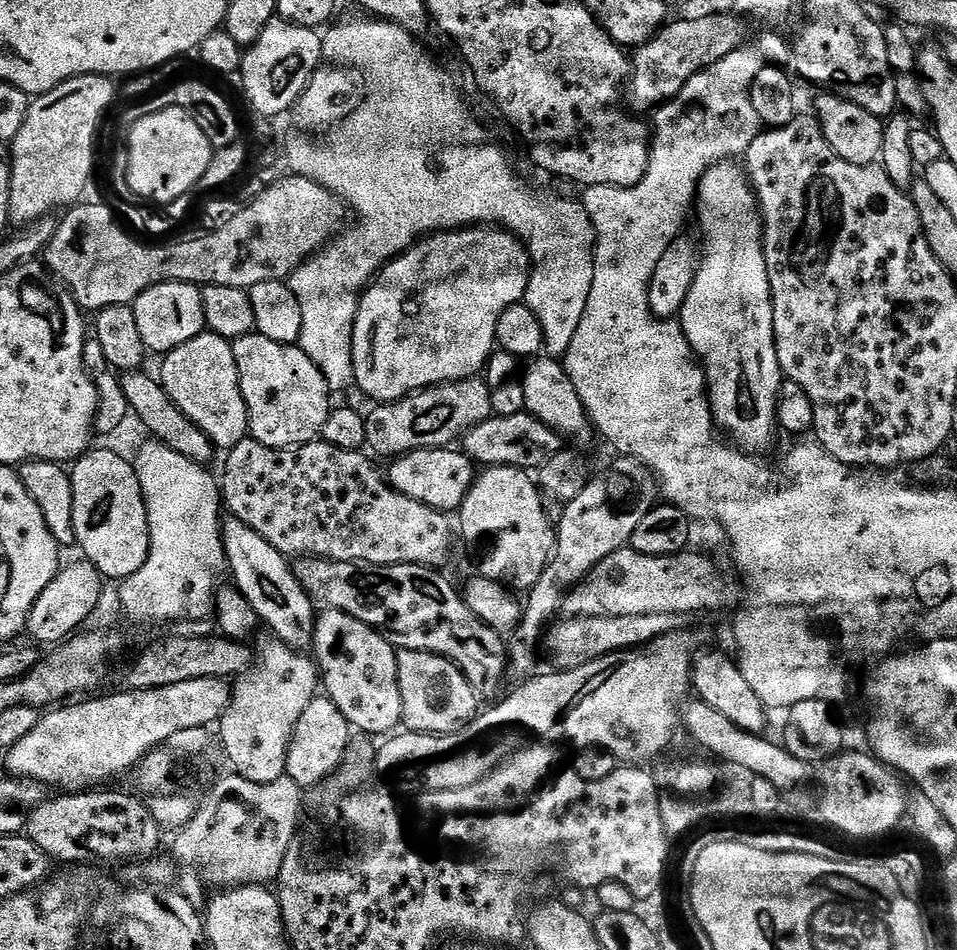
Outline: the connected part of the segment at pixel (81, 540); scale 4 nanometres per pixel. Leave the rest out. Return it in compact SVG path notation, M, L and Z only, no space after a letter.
M96 448L84 453L71 465L72 489L74 490L74 534L75 547L81 548L83 559L91 562L100 571L100 575L109 581L125 580L130 574L142 570L142 562L148 557L150 530L146 502L141 493L141 486L136 477L136 470L131 459L123 460L116 452L108 448Z

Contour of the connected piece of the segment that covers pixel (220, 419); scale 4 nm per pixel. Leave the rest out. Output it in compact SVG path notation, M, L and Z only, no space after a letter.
M201 334L195 336L190 342L172 349L163 357L164 365L158 371L159 379L164 385L166 394L181 408L199 428L209 436L217 449L227 450L238 446L249 435L248 407L246 398L240 389L240 375L238 374L238 362L234 358L234 350L231 343L222 336L215 334Z

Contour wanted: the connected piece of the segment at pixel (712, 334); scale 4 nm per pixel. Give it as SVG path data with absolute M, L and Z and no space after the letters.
M721 162L718 164L712 165L712 167L708 168L706 170L706 174L703 176L703 178L700 179L700 186L696 189L696 195L694 199L694 216L697 216L698 219L700 219L700 232L702 235L705 236L704 240L704 252L702 248L702 255L699 257L698 263L696 265L696 277L692 280L692 285L690 286L690 294L686 294L686 300L682 307L679 310L678 313L678 323L680 325L680 328L682 331L686 334L686 338L690 342L690 346L692 347L692 355L697 357L699 360L699 363L702 365L704 370L704 379L706 381L706 387L708 390L708 402L712 405L712 418L713 421L719 429L721 433L729 432L731 439L735 441L739 447L745 449L745 450L764 450L760 448L764 448L768 444L768 439L772 436L772 428L775 429L777 427L776 422L776 401L780 395L780 390L782 385L785 383L786 377L784 374L784 371L780 369L780 363L778 362L778 354L776 353L776 346L775 342L776 339L774 338L774 306L772 305L772 291L770 290L770 278L768 277L768 267L766 266L766 258L764 257L764 225L760 218L760 206L756 202L756 193L752 190L752 185L746 175L745 169L743 167L737 166L735 168L735 163L732 162Z

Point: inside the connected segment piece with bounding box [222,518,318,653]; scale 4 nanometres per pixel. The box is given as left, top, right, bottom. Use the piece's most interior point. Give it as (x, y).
(266, 578)

